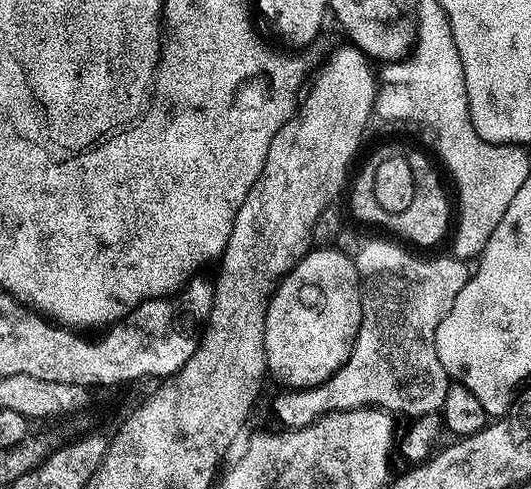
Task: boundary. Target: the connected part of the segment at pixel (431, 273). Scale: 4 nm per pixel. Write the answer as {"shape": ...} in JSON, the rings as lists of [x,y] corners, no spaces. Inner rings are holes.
{"shape":[[[367,240],[362,243],[360,254],[353,260],[355,271],[359,274],[359,285],[363,296],[361,328],[353,344],[353,352],[349,360],[345,360],[343,367],[321,385],[306,390],[287,388],[279,392],[283,394],[275,398],[275,418],[283,425],[280,427],[300,430],[303,426],[315,425],[327,414],[364,408],[386,411],[392,416],[408,414],[411,418],[423,418],[426,414],[438,415],[442,411],[449,379],[447,370],[441,368],[441,360],[437,360],[435,343],[437,326],[441,324],[441,320],[445,320],[445,316],[449,316],[449,308],[453,308],[453,300],[457,300],[457,292],[465,288],[469,277],[469,266],[466,261],[454,256],[414,258],[410,254],[412,253],[410,249],[404,248],[398,241],[395,242],[368,242]]]}

